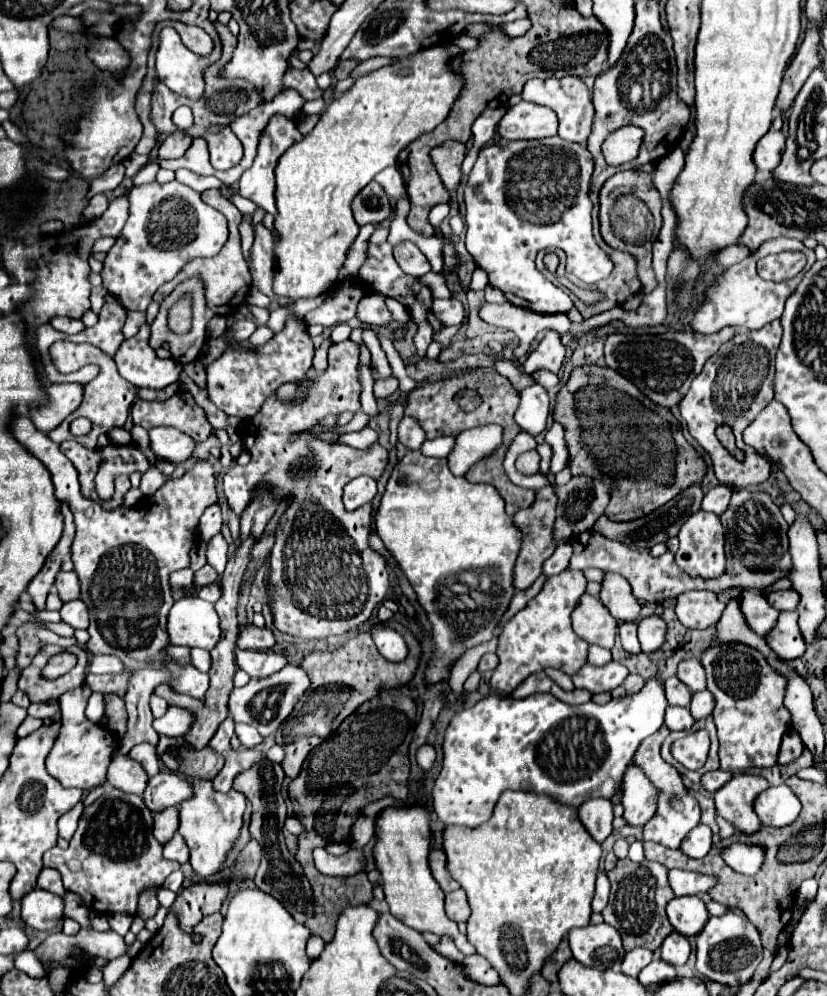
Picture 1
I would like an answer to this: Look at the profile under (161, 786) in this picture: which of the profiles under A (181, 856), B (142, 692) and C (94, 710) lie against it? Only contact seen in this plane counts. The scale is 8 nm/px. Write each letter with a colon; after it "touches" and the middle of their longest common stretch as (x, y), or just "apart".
A: apart
B: apart
C: apart

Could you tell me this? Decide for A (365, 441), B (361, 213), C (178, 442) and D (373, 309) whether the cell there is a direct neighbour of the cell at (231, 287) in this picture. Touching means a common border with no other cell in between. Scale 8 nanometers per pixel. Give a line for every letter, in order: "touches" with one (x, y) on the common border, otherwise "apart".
A: apart
B: apart
C: apart
D: apart

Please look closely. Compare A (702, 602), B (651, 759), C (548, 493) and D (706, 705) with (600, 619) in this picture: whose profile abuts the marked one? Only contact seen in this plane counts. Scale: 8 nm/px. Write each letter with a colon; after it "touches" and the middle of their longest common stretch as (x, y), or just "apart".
A: apart
B: apart
C: apart
D: apart

